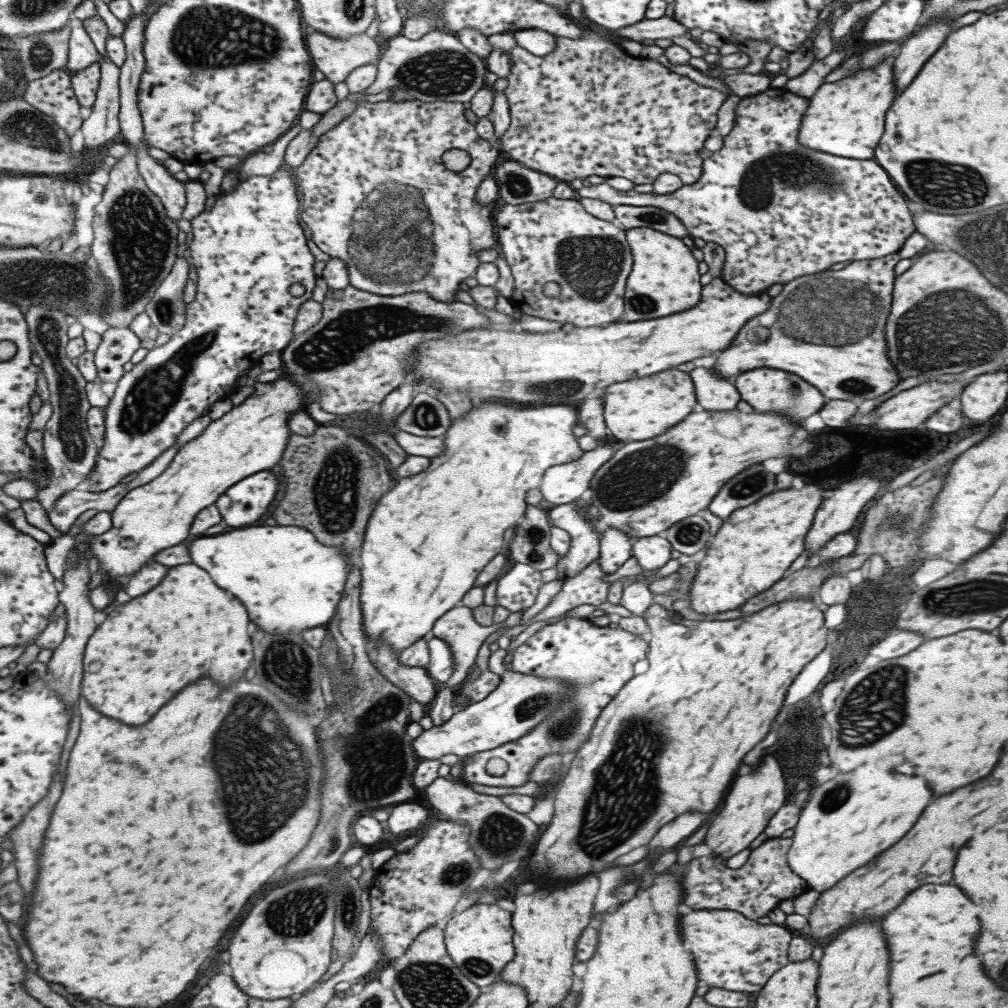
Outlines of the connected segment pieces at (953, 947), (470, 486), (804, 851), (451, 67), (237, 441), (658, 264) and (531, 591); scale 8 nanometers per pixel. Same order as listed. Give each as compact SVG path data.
M925 884L905 896L905 900L883 918L881 930L891 952L891 980L899 976L897 986L905 986L905 980L913 982L941 972L945 966L973 952L977 918L969 916L965 906L971 906L971 902L957 886Z
M483 402L477 408L471 408L469 412L452 420L447 432L441 437L445 450L443 456L431 458L431 464L427 465L419 474L415 476L406 476L401 478L389 492L383 494L383 498L377 502L375 510L369 516L365 536L363 536L363 552L359 554L359 562L363 568L361 572L361 586L359 593L360 609L362 614L362 629L366 637L366 652L371 664L374 662L375 650L377 643L387 643L393 647L396 653L401 652L407 646L412 645L415 641L430 636L429 632L435 620L455 605L460 604L463 594L473 587L474 580L481 572L481 568L499 552L503 544L503 532L511 526L515 526L522 518L525 512L526 503L524 502L525 492L537 489L539 481L544 475L545 469L555 465L568 464L573 460L578 460L583 452L577 446L571 429L577 424L577 414L575 414L575 405L557 405L557 406L537 406L537 408L517 408L511 404L503 402Z
M855 768L812 788L811 802L800 806L786 861L809 885L823 892L895 844L931 802L931 790L917 778L875 768Z
M432 28L421 38L408 39L401 34L389 38L387 49L375 62L375 81L361 93L379 94L399 89L407 93L408 100L421 102L469 102L470 98L485 87L487 73L485 60L469 52L455 34Z
M281 376L279 379L268 383L254 383L254 393L243 400L241 404L223 414L217 420L209 422L207 428L193 440L178 448L177 453L171 459L171 463L159 475L147 484L129 490L121 500L109 512L112 528L107 532L88 538L87 535L78 533L75 535L75 543L87 543L91 549L91 556L98 560L98 568L102 568L107 574L107 581L103 585L109 590L119 589L125 584L125 580L143 565L148 565L155 558L157 552L169 548L173 544L179 544L183 538L189 536L193 516L198 510L214 504L218 497L227 491L235 482L243 480L250 474L261 472L275 466L289 437L287 419L295 411L304 410L304 394L298 384Z
M630 228L624 231L633 254L633 268L625 284L623 296L624 311L621 320L651 320L681 310L689 310L699 302L699 272L697 260L691 256L691 250L674 236L651 230L651 228Z
M516 563L496 582L496 605L506 608L509 612L523 611L535 602L537 590L542 583L537 569Z

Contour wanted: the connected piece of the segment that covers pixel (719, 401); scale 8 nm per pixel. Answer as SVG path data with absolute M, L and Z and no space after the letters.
M695 367L688 373L695 388L697 404L703 410L733 410L735 404L740 401L739 393L721 376L715 376L715 372Z

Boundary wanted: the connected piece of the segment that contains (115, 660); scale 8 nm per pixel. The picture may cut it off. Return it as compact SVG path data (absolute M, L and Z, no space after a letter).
M195 564L169 568L163 580L139 598L116 606L87 639L82 656L80 695L103 716L123 724L145 724L169 698L199 676L211 676L219 686L231 686L231 678L241 678L249 666L251 642L247 636L247 612L239 600L217 588Z

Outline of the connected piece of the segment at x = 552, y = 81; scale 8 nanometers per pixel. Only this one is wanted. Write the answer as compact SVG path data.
M582 30L584 34L575 40L561 36L555 37L554 49L545 56L533 56L523 48L514 46L507 51L510 60L509 75L506 79L507 86L503 90L508 104L510 116L509 126L502 132L500 143L503 152L509 154L509 158L516 163L522 164L532 171L542 172L544 175L552 176L557 181L569 183L574 178L584 179L591 174L613 178L621 176L635 184L651 184L656 176L662 172L668 172L678 176L682 184L689 185L699 178L702 171L702 159L697 151L704 146L705 139L714 133L717 109L725 100L728 92L720 92L715 88L705 88L689 80L687 76L675 74L667 67L661 65L656 59L645 59L634 57L626 53L620 45L615 45L613 39L600 37L593 31Z

